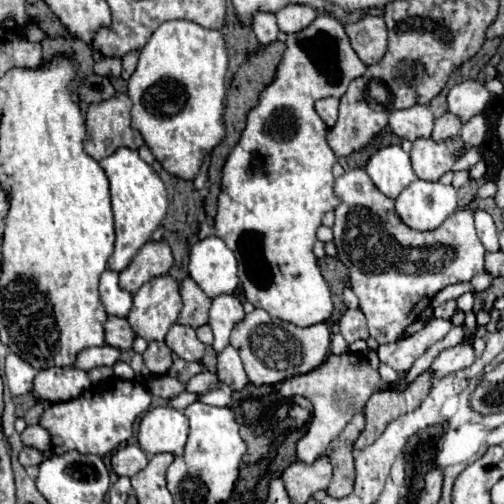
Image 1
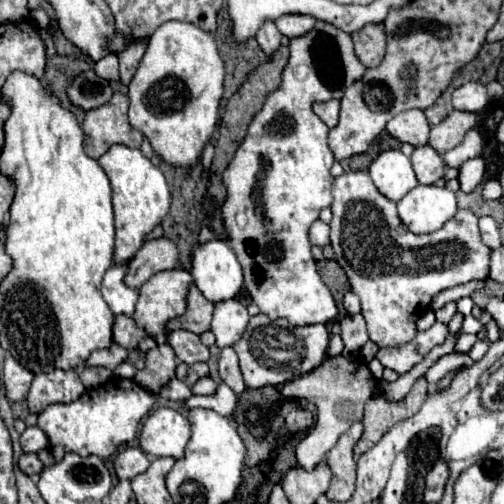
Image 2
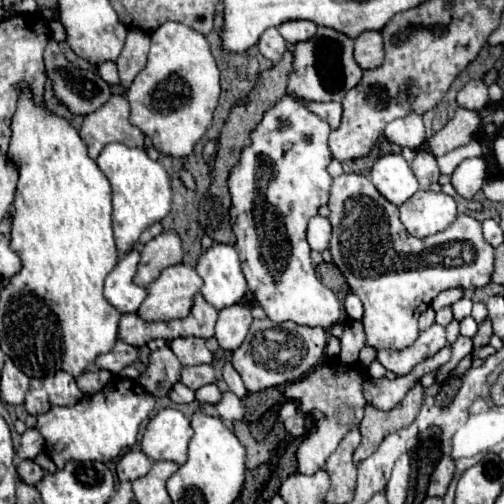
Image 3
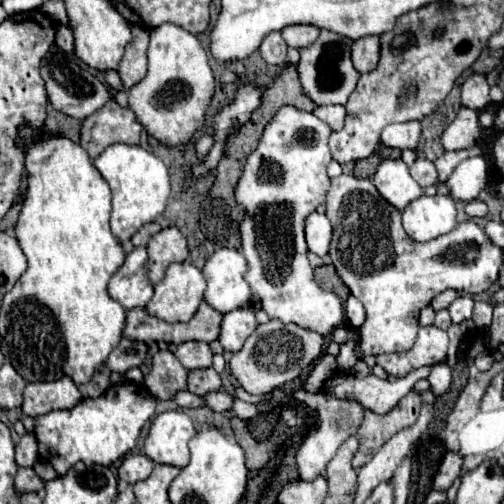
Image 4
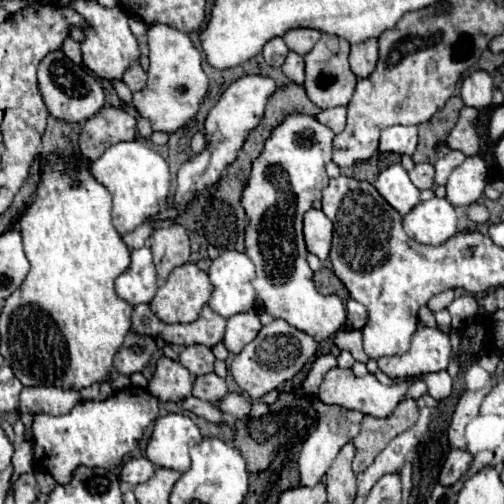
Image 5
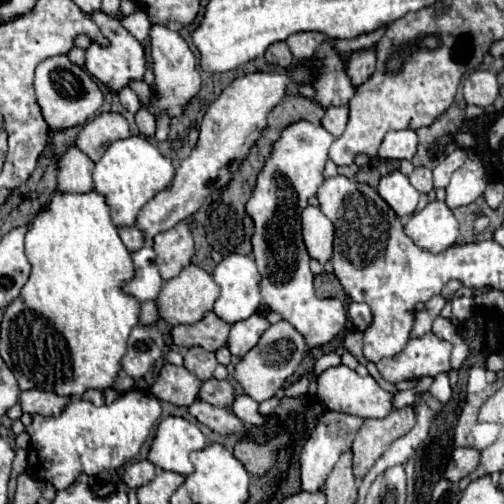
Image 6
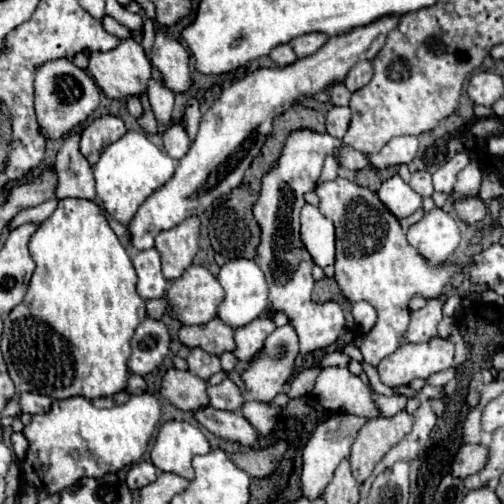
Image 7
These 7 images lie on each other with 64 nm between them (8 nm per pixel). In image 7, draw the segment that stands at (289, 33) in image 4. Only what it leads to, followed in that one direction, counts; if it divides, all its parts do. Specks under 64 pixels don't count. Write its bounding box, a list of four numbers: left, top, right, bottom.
[290,32,328,58]

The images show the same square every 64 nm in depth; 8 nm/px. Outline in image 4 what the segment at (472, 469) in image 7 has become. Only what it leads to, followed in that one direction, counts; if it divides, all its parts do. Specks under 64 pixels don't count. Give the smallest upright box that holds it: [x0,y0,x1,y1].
[434,452,464,490]

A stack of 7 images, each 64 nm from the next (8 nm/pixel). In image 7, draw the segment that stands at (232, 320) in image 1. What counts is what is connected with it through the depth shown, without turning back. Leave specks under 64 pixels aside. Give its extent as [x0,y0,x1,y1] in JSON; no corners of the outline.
[234,316,276,362]

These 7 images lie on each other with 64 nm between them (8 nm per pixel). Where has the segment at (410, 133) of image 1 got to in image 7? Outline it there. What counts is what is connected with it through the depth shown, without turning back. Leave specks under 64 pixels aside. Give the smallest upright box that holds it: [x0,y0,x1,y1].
[366,136,418,170]

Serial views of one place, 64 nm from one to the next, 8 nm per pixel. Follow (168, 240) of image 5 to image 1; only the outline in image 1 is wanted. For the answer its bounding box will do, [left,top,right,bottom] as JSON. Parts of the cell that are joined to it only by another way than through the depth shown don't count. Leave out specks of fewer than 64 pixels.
[120,240,174,294]

